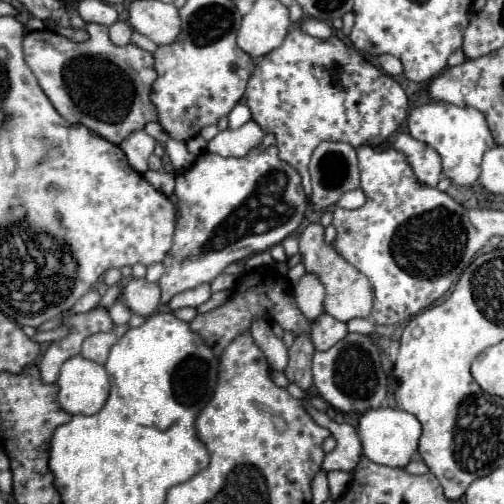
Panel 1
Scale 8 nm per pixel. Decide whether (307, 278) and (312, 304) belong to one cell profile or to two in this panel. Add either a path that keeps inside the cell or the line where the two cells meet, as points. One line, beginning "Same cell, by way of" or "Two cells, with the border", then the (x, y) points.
Same cell, by way of (309, 301)

